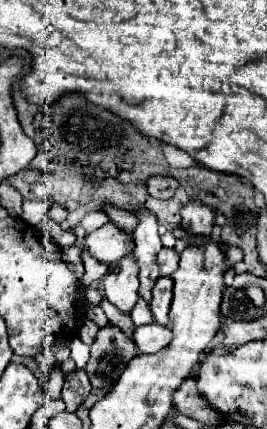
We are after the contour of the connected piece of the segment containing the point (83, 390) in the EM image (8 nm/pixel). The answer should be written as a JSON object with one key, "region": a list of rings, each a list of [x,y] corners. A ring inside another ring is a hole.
{"region":[[[73,370],[73,372],[69,372],[65,376],[65,384],[63,384],[63,392],[61,392],[61,398],[67,404],[67,410],[75,412],[83,404],[83,400],[91,392],[91,388],[93,386],[91,386],[85,370]]]}

